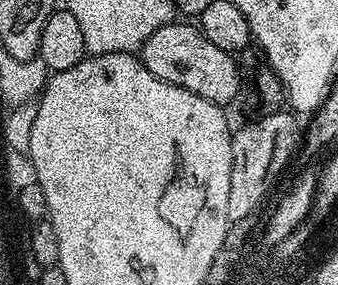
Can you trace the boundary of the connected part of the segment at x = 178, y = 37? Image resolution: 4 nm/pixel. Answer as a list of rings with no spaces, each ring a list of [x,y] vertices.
[[[175,22],[160,26],[156,34],[152,34],[142,43],[140,59],[156,78],[169,84],[180,86],[184,90],[192,90],[192,94],[200,94],[208,102],[219,106],[227,106],[234,99],[239,99],[243,91],[242,73],[238,61],[231,53],[220,50],[213,42],[204,38],[201,27],[190,22]]]

